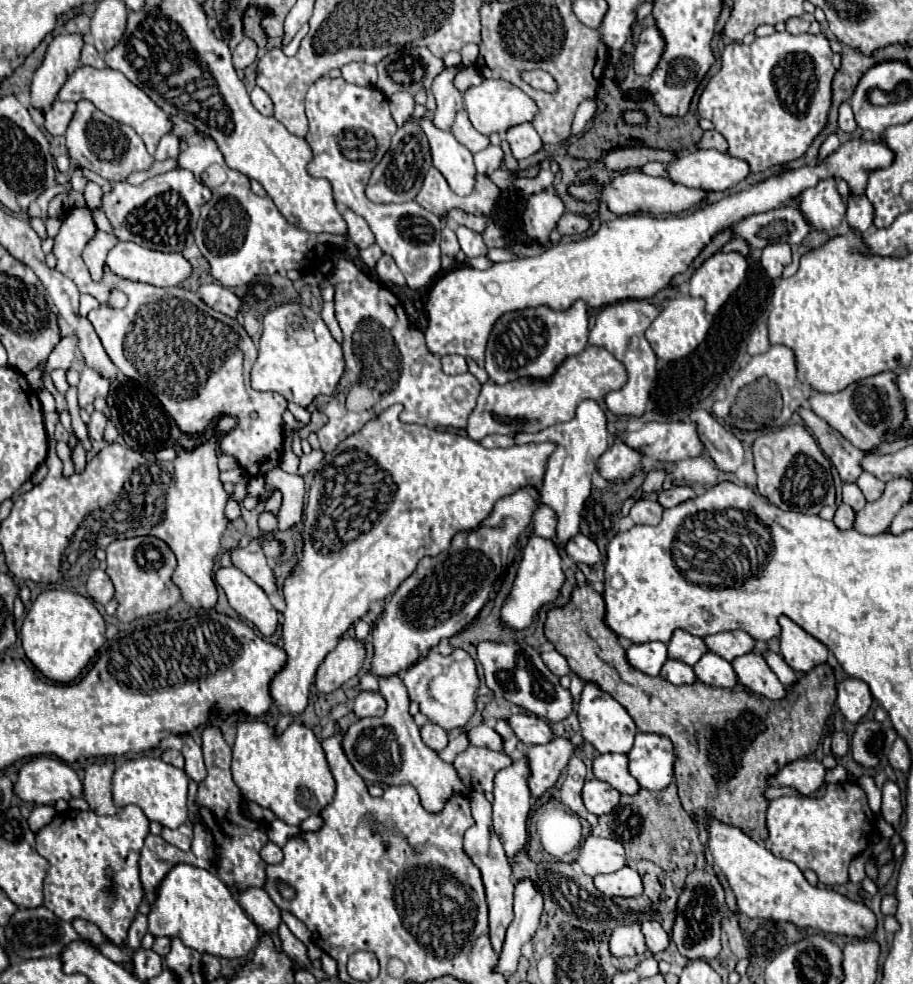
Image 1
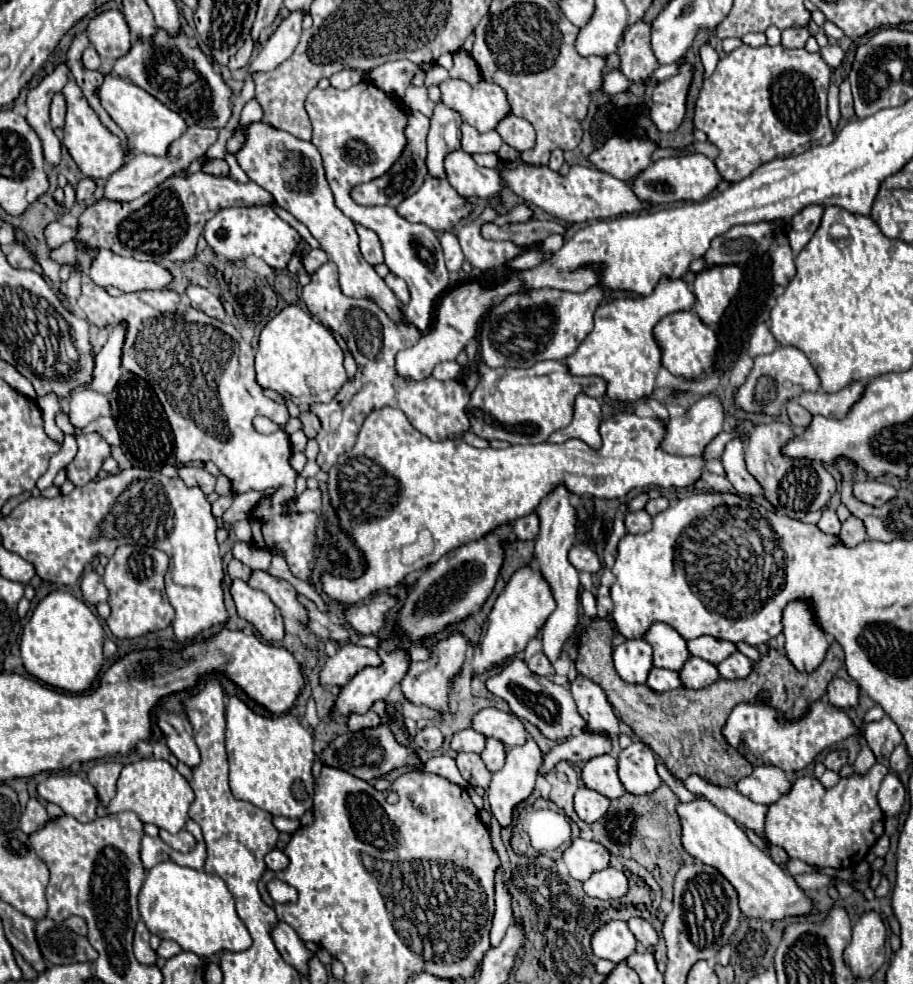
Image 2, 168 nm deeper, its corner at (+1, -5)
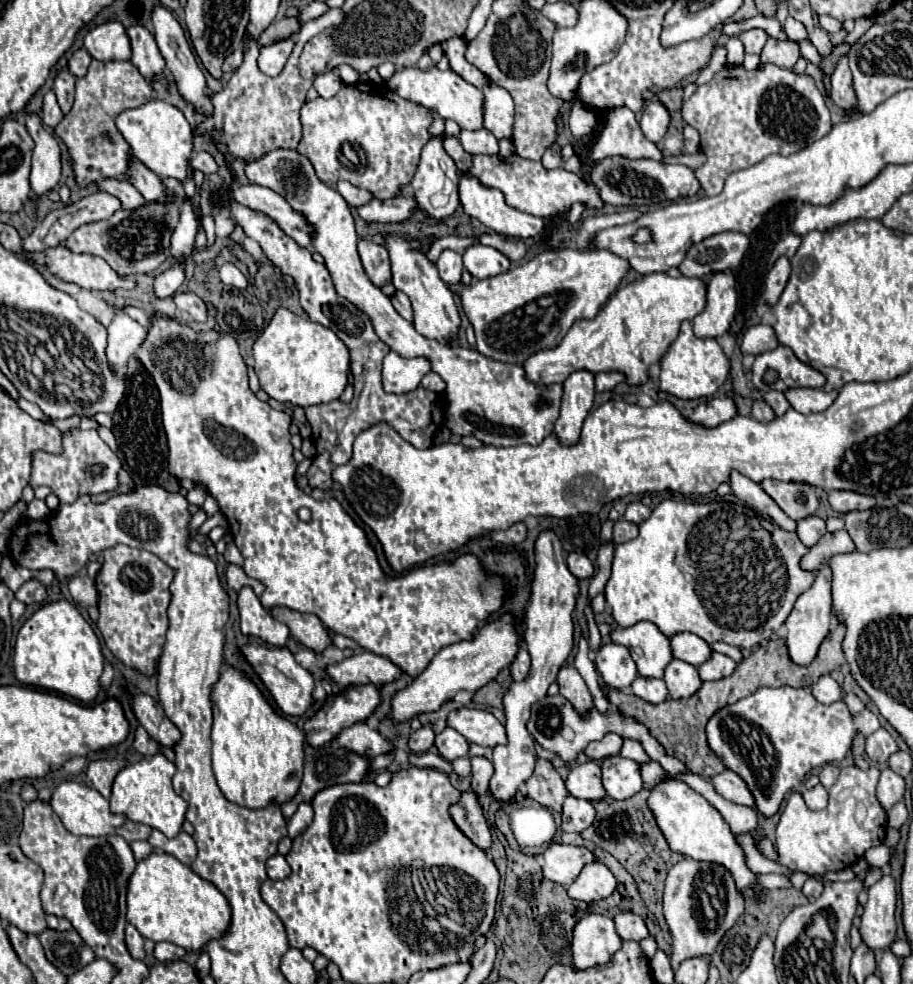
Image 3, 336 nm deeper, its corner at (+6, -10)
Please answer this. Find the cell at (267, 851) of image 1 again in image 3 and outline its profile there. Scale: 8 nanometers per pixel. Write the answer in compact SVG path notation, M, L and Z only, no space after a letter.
M273 855L269 861L267 861L267 875L271 877L271 879L285 879L285 877L289 877L291 875L291 867L289 867L289 863L285 861L285 857L283 855Z

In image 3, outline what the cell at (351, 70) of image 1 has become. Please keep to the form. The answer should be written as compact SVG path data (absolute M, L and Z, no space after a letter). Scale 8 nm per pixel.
M335 71L317 75L315 81L313 81L313 87L317 89L317 93L319 93L323 99L329 99L329 97L333 97L333 95L341 89L341 77L339 77Z

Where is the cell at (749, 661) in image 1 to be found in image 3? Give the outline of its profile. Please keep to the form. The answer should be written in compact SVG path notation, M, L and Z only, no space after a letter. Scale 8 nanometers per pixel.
M711 653L711 657L697 667L699 677L703 681L715 681L715 679L723 679L727 675L731 675L735 671L737 663L733 659L727 659L727 655L721 653Z

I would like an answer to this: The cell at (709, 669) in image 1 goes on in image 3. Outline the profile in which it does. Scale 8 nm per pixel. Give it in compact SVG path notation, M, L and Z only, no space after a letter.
M673 659L667 667L665 667L665 675L663 681L667 683L669 689L669 697L671 699L685 699L691 697L699 687L701 687L701 679L699 673L693 665Z

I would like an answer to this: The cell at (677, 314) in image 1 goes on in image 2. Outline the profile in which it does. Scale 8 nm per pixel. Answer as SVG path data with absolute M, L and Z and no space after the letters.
M682 310L664 316L654 328L654 338L662 350L662 366L674 376L700 378L708 370L712 370L718 340L714 330L708 328L692 310Z

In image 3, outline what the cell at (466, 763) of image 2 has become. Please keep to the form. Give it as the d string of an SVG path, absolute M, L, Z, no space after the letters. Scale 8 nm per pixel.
M459 757L459 759L451 761L451 765L453 765L453 771L455 771L459 777L471 775L471 761L469 761L469 757Z

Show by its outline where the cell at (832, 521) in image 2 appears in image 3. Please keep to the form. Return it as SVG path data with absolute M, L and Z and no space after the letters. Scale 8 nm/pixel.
M815 515L805 517L805 519L797 521L795 533L805 547L813 547L825 535L825 521L821 517L815 517Z

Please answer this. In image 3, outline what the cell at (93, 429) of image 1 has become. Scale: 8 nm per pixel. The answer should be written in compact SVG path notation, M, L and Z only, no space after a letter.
M79 427L61 433L63 437L63 451L61 453L47 453L35 451L31 461L31 479L29 485L35 489L45 485L51 493L59 499L59 503L73 503L81 495L97 495L115 491L119 487L119 471L121 461L119 457L107 447L107 443L99 437L97 431L81 431Z

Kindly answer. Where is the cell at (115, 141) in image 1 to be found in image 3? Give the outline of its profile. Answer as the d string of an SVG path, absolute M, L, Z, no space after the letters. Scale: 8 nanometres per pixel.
M61 69L57 73L53 93L57 95L61 111L67 113L71 109L71 105L73 105L73 95L75 95L75 77L67 69Z

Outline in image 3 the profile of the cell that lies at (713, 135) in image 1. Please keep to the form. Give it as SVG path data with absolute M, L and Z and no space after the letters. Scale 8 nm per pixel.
M701 151L693 153L693 155L679 155L677 163L683 163L683 165L687 165L691 169L697 169L697 167L701 167L705 163L705 155Z

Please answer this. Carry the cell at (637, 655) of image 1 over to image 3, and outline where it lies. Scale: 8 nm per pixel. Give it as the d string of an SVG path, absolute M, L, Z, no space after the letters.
M615 643L599 647L597 659L595 659L595 669L601 675L601 681L605 685L619 689L619 691L629 689L633 679L637 677L635 661L631 659L629 651Z

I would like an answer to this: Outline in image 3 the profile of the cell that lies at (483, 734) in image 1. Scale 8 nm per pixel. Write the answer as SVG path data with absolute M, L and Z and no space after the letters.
M445 727L437 737L435 737L435 747L439 755L447 761L453 761L457 757L465 757L469 751L469 743L459 735L455 729Z

